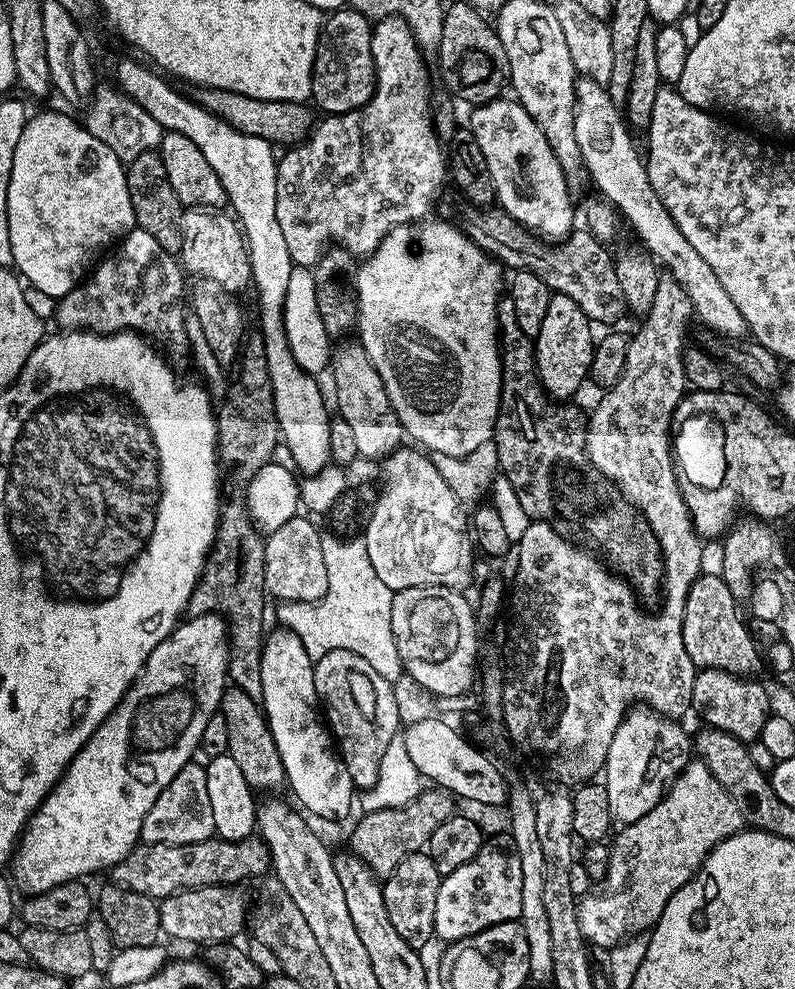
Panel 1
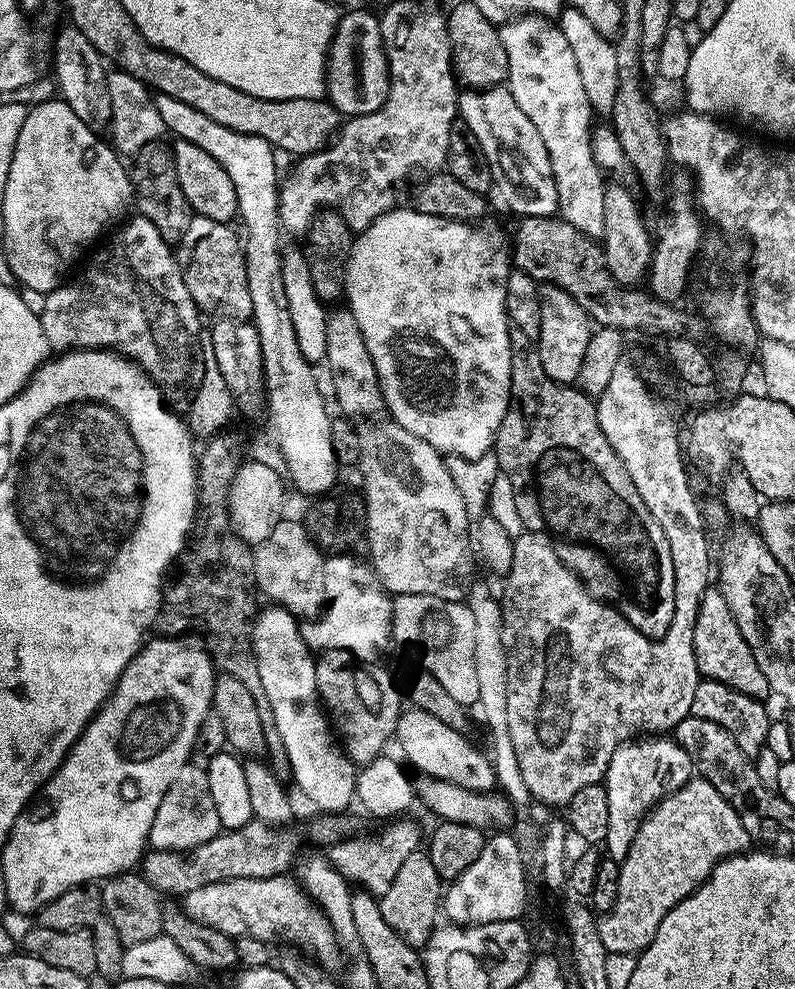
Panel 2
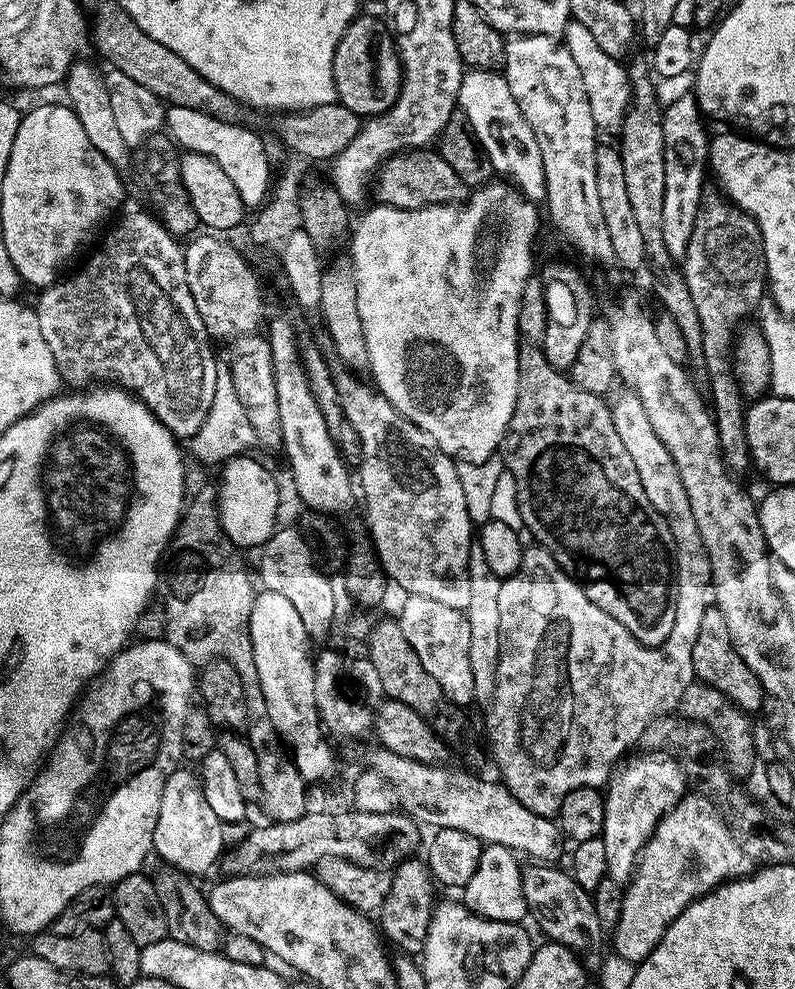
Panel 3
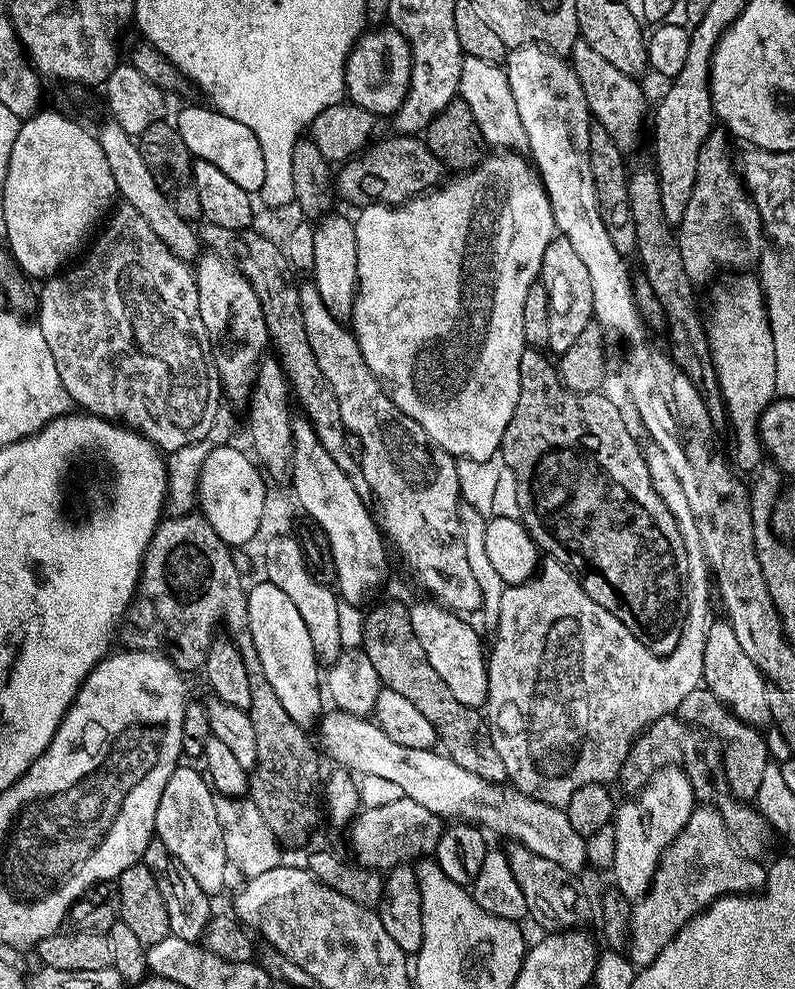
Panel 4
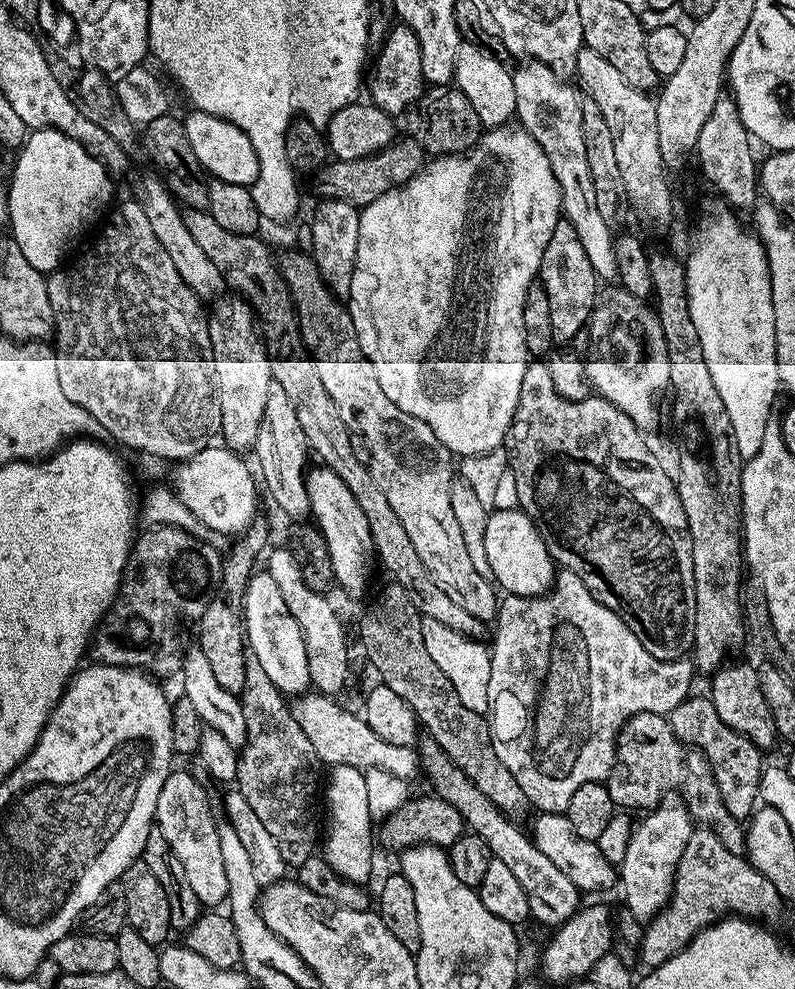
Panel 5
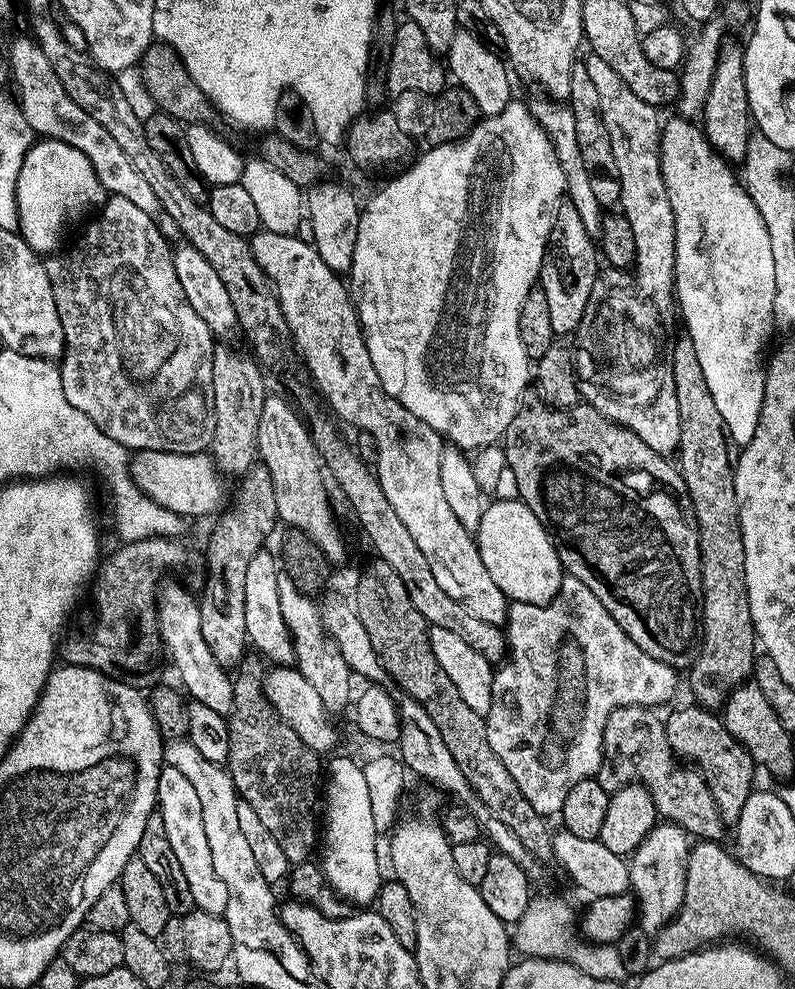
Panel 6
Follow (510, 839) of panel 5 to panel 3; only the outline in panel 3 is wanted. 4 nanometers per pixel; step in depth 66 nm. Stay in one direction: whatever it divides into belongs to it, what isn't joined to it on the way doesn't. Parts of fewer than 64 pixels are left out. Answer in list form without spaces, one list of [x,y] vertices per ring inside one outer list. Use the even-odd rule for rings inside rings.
[[[548,862],[529,863],[522,871],[522,894],[528,903],[528,911],[540,923],[547,939],[554,944],[571,948],[573,952],[582,954],[585,969],[599,969],[602,959],[600,952],[600,935],[602,929],[598,922],[598,914],[592,905],[590,892],[583,889],[572,875],[571,871],[564,872],[560,866]]]

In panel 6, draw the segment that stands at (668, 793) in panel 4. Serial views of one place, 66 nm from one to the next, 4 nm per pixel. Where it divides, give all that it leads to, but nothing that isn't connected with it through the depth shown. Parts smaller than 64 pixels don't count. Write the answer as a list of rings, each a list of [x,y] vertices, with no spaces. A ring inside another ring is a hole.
[[[660,822],[652,828],[644,841],[628,860],[630,891],[638,905],[638,927],[655,938],[677,916],[686,892],[686,870],[690,837],[678,824]]]

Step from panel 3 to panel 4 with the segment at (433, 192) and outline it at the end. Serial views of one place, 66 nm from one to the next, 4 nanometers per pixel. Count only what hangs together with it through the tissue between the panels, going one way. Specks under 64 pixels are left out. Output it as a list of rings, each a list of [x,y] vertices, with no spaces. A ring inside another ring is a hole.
[[[392,134],[389,140],[378,140],[365,148],[359,158],[349,158],[339,165],[334,176],[334,192],[339,199],[341,196],[355,206],[407,204],[445,179],[445,165],[419,135]]]

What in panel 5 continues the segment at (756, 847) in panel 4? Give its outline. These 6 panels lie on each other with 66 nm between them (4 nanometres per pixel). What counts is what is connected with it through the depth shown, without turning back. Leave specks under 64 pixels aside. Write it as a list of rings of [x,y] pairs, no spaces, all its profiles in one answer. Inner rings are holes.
[[[639,712],[622,725],[616,739],[616,765],[606,783],[613,804],[632,804],[640,796],[640,804],[644,810],[659,805],[663,792],[677,788],[684,795],[683,803],[697,825],[710,829],[726,846],[726,850],[730,850],[730,854],[745,855],[745,825],[735,820],[730,810],[726,810],[726,802],[722,800],[708,759],[699,748],[684,744],[676,737],[668,724],[667,715]]]

